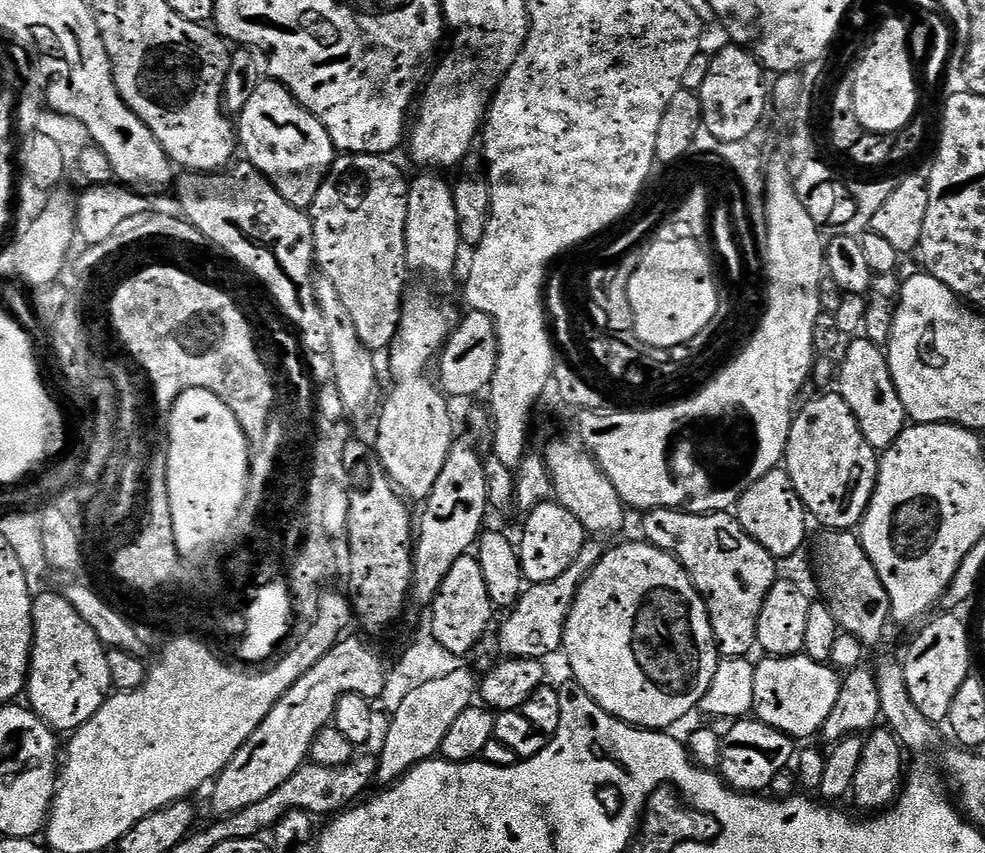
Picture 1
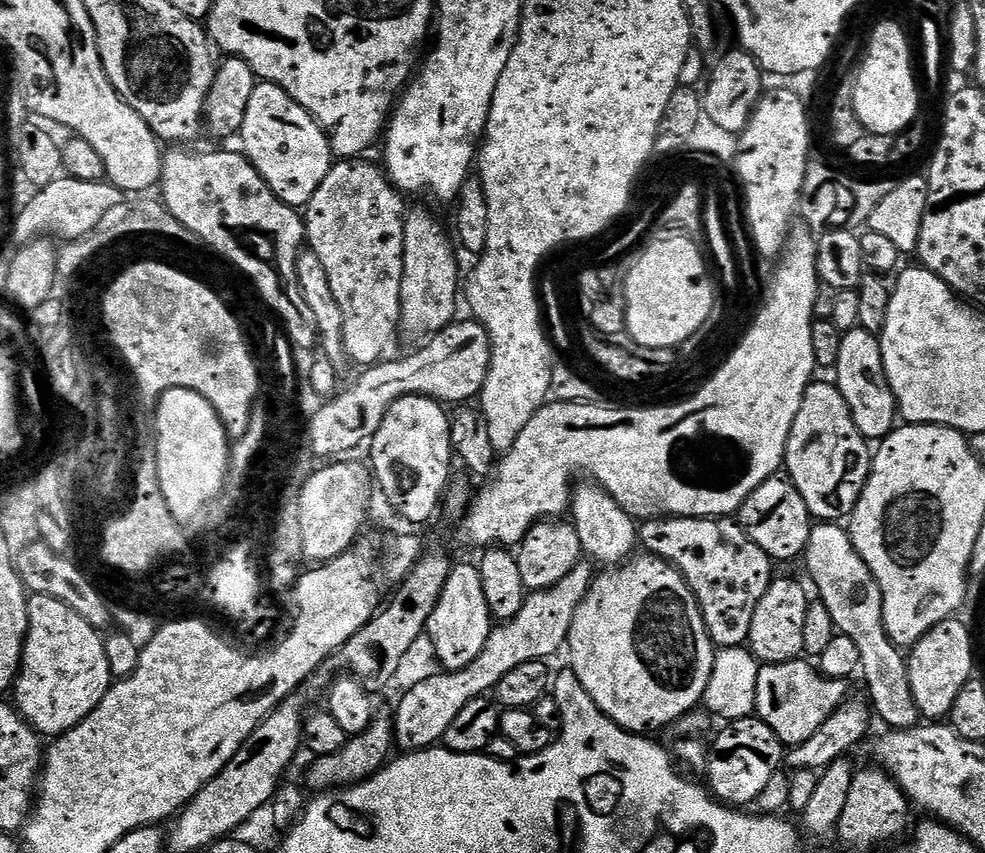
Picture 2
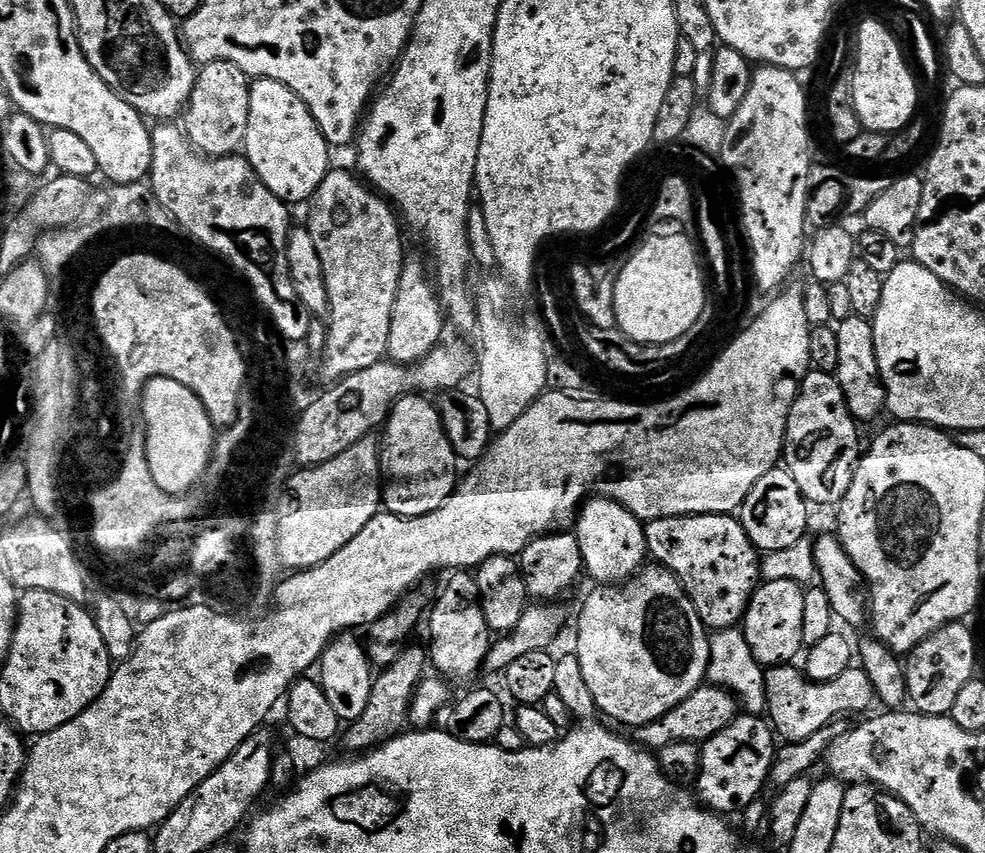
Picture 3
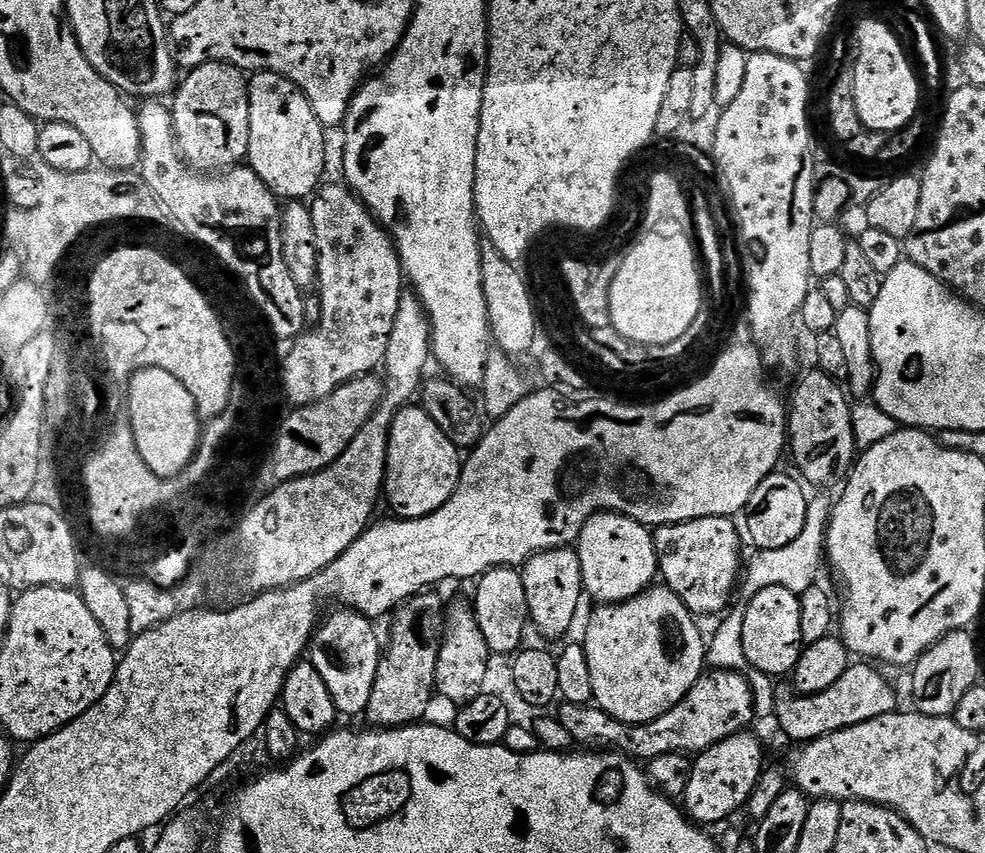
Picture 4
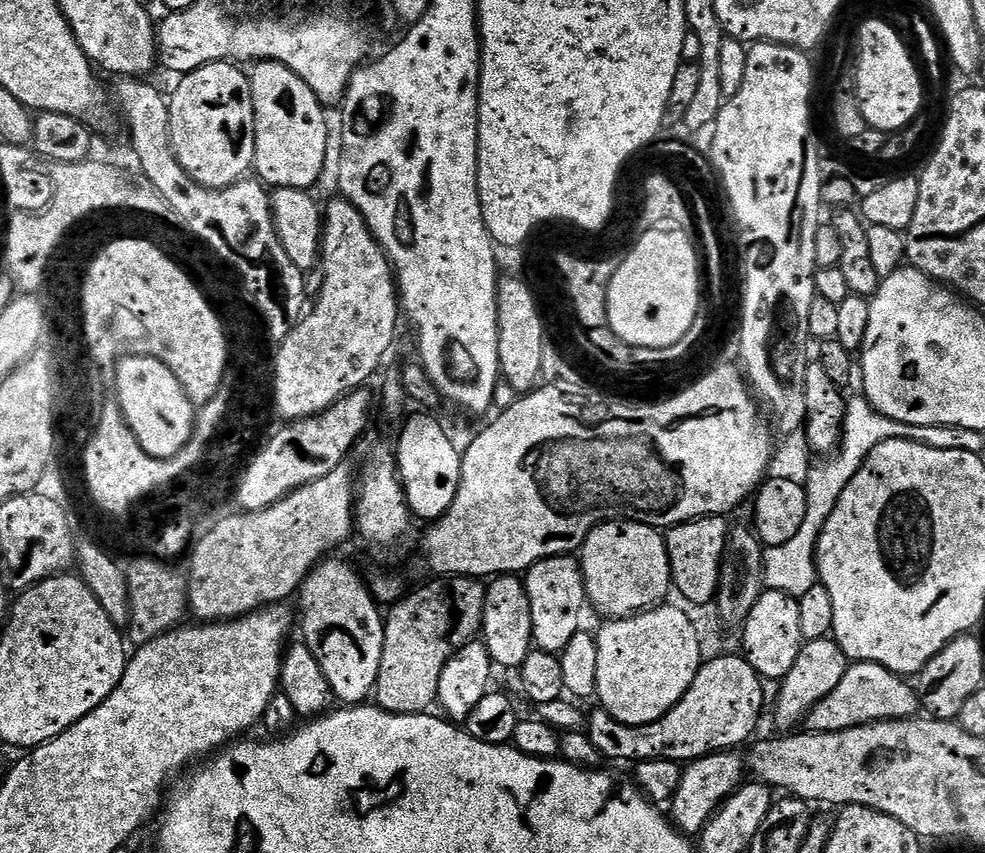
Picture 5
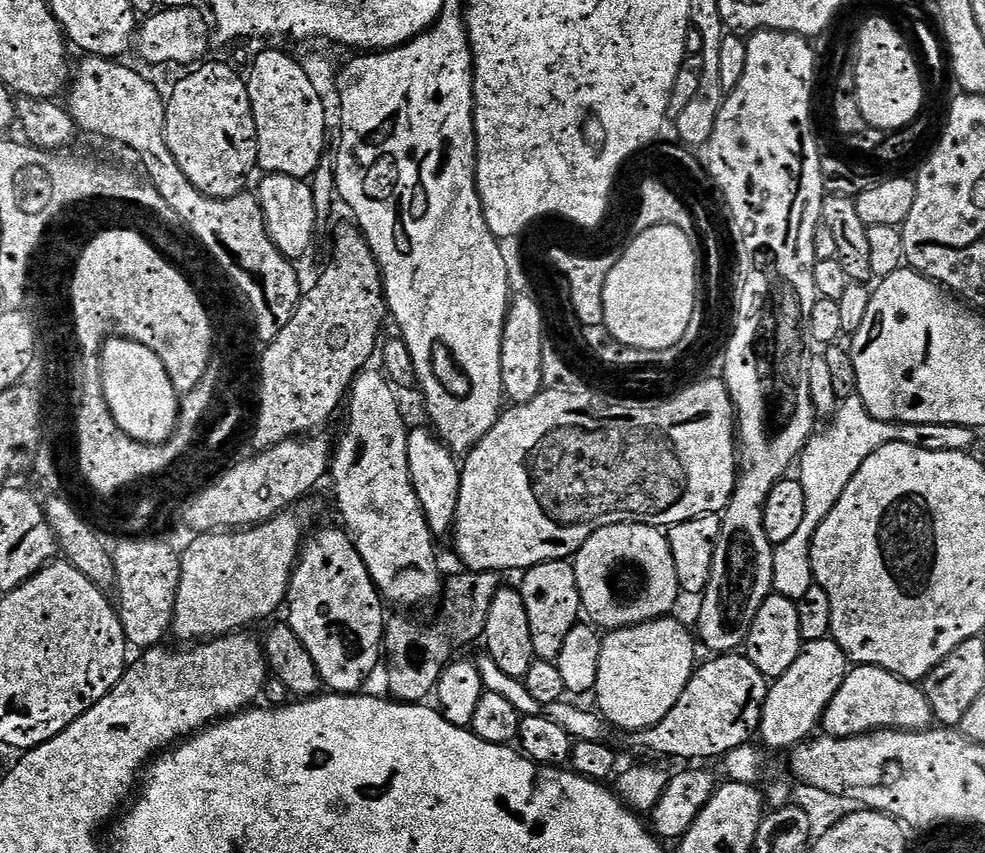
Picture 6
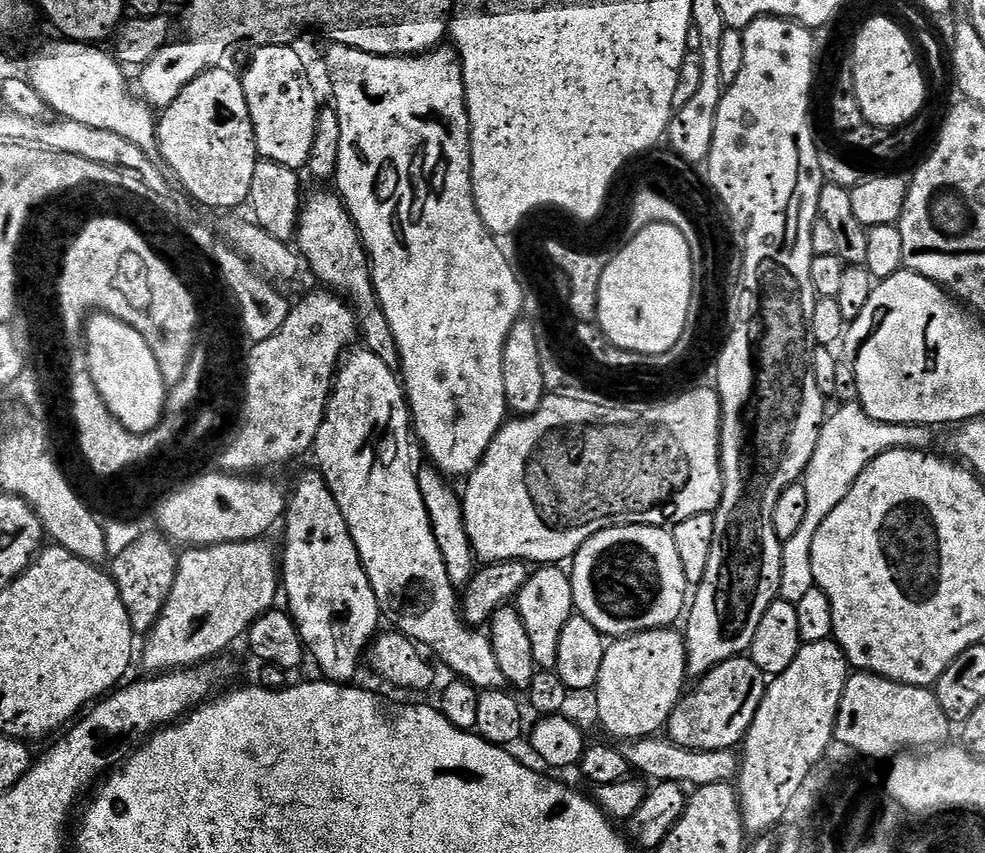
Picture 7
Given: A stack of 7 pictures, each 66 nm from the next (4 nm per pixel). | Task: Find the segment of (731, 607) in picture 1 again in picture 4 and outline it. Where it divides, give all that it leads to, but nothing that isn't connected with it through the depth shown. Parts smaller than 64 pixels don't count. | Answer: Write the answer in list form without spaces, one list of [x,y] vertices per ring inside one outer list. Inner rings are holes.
[[[711,516],[687,520],[681,524],[661,524],[655,529],[659,575],[667,588],[678,594],[678,598],[682,598],[684,605],[697,618],[719,617],[727,613],[733,603],[732,595],[738,592],[742,580],[742,532],[738,524],[736,529],[735,523],[737,524],[735,519],[727,516]]]

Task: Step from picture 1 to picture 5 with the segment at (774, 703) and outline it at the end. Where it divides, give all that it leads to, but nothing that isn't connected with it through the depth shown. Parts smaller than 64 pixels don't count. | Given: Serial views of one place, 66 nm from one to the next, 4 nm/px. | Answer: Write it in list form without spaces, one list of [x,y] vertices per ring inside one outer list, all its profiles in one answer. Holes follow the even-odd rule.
[[[856,662],[848,667],[842,682],[808,712],[806,728],[810,732],[841,732],[877,720],[906,720],[917,712],[918,693],[905,677],[877,664]]]

